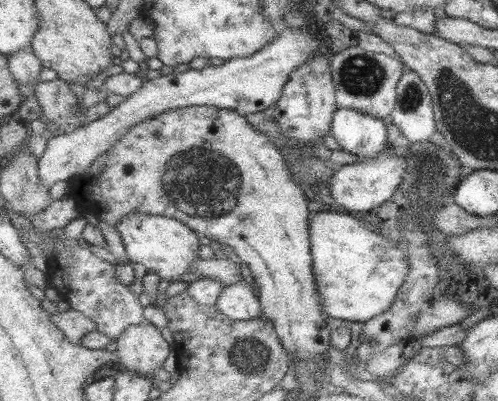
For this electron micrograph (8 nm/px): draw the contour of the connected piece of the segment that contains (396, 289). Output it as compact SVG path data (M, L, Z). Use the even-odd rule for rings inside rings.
M337 208L314 213L310 218L309 234L317 291L325 315L365 324L393 306L409 274L405 250Z

